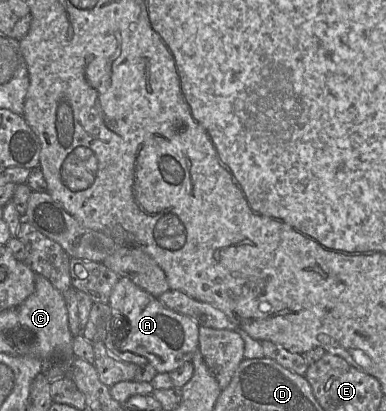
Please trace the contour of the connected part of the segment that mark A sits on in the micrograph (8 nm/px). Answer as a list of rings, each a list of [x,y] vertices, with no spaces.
[[[120,277],[109,303],[112,310],[111,328],[115,347],[145,357],[158,373],[171,373],[192,361],[199,348],[199,325],[190,317],[165,307],[156,297],[141,289],[129,278]]]

